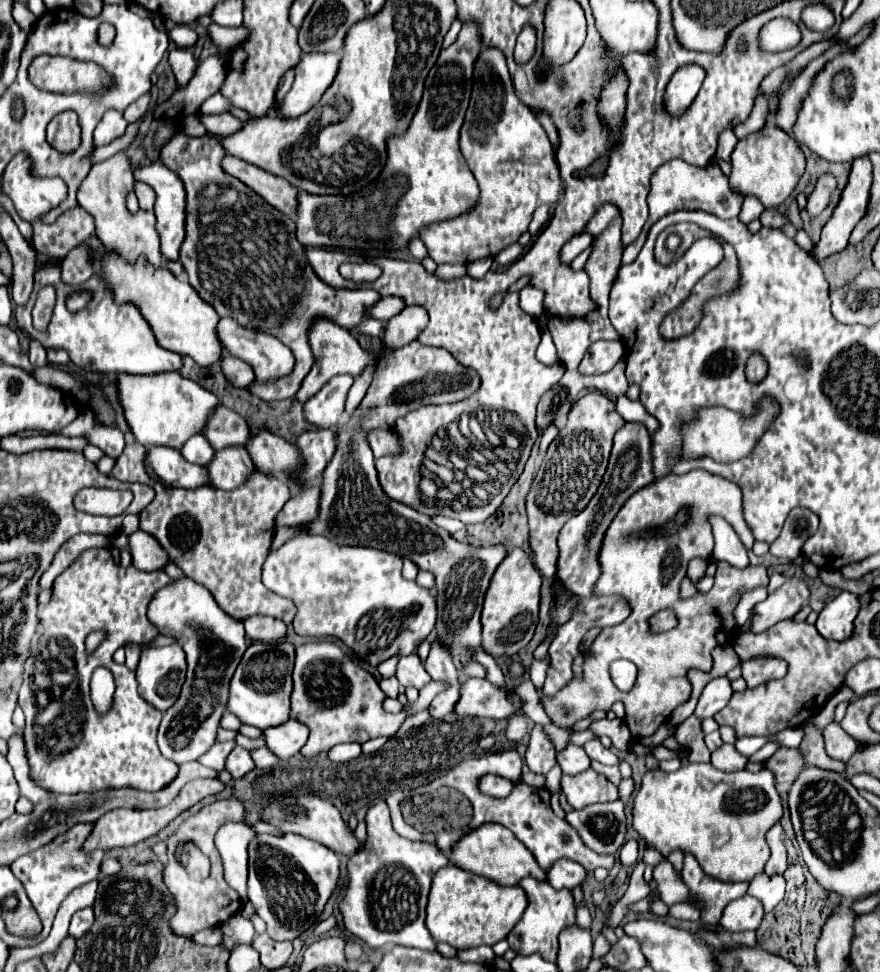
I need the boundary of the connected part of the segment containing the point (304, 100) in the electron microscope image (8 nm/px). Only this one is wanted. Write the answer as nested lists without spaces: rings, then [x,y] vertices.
[[[339,52],[303,54],[301,62],[295,66],[293,88],[285,96],[285,100],[279,102],[281,116],[293,118],[311,110],[333,84],[339,72],[339,62]]]

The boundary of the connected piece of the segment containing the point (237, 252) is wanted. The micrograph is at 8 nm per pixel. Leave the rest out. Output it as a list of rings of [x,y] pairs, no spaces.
[[[179,132],[179,134],[177,134],[177,140],[171,140],[171,142],[165,146],[165,152],[161,152],[161,156],[159,156],[159,160],[161,160],[169,170],[173,170],[173,172],[177,172],[177,174],[181,176],[181,180],[183,180],[183,184],[185,184],[185,190],[187,190],[187,236],[185,236],[185,242],[183,242],[183,246],[181,246],[181,256],[179,256],[179,260],[181,260],[181,264],[183,264],[187,276],[189,276],[189,284],[199,292],[199,296],[201,296],[205,302],[213,304],[213,308],[217,308],[217,312],[231,312],[231,316],[233,316],[235,320],[249,320],[249,326],[255,326],[257,330],[267,332],[267,334],[279,338],[285,346],[289,346],[289,348],[293,350],[297,362],[295,362],[293,372],[291,372],[289,376],[285,376],[285,380],[273,380],[273,382],[269,382],[269,384],[253,384],[253,386],[251,386],[251,392],[253,392],[255,396],[259,396],[261,400],[265,400],[265,402],[293,398],[293,396],[297,394],[297,390],[299,390],[303,378],[309,374],[309,370],[311,370],[311,366],[313,366],[313,352],[311,352],[311,346],[309,346],[309,340],[307,340],[307,334],[309,334],[311,324],[313,324],[317,318],[328,318],[335,324],[345,327],[346,330],[350,331],[361,322],[370,318],[368,315],[369,308],[381,300],[381,294],[375,292],[375,290],[371,290],[371,288],[367,288],[367,290],[345,290],[345,288],[333,288],[333,286],[325,284],[325,282],[313,272],[311,264],[307,262],[305,246],[299,244],[299,240],[295,238],[295,222],[293,222],[293,218],[281,214],[277,208],[269,206],[257,192],[253,192],[253,190],[251,190],[249,186],[245,186],[241,180],[229,176],[229,174],[221,168],[221,160],[223,160],[225,156],[227,156],[225,148],[221,146],[221,142],[219,142],[211,132],[207,132],[205,136],[199,136],[199,138],[193,138],[193,136],[187,136],[187,134],[181,134],[181,132]]]

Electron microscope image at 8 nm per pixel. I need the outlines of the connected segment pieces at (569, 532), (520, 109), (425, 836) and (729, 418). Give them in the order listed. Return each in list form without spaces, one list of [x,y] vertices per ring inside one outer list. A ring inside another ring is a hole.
[[[641,424],[641,434],[635,436],[633,442],[625,442],[623,438],[613,440],[613,450],[609,456],[609,466],[603,476],[601,486],[597,488],[593,500],[587,504],[583,512],[573,516],[559,532],[559,562],[557,562],[557,576],[565,582],[565,586],[577,594],[577,596],[593,596],[595,582],[601,576],[601,566],[599,566],[599,550],[601,550],[601,540],[625,504],[625,500],[635,494],[639,488],[647,486],[653,482],[653,466],[651,466],[651,438]]]
[[[481,48],[475,60],[473,94],[461,128],[461,152],[479,182],[481,200],[477,208],[473,208],[473,212],[447,220],[445,224],[435,224],[433,228],[425,228],[425,232],[421,232],[419,238],[425,242],[429,256],[437,264],[471,264],[483,258],[491,258],[491,256],[495,258],[503,248],[515,244],[519,236],[527,232],[531,216],[537,206],[541,204],[551,206],[559,200],[561,176],[555,162],[555,150],[543,126],[539,124],[537,116],[515,96],[515,88],[505,64],[505,56],[497,48]]]
[[[515,750],[487,752],[481,758],[463,760],[457,768],[451,768],[447,774],[435,778],[427,786],[421,786],[409,792],[397,790],[387,796],[393,828],[397,830],[399,836],[405,836],[409,840],[437,844],[437,848],[441,848],[449,856],[451,848],[465,834],[477,830],[487,822],[495,822],[509,828],[533,852],[535,860],[543,870],[549,870],[553,862],[557,862],[559,858],[569,858],[573,862],[579,862],[589,872],[593,872],[599,866],[611,870],[613,856],[597,856],[595,852],[589,852],[589,848],[581,844],[581,838],[577,836],[577,832],[573,832],[573,828],[569,828],[565,820],[553,814],[549,806],[549,792],[545,788],[541,792],[539,788],[521,782],[521,766],[523,762]],[[485,774],[507,776],[511,782],[515,782],[515,788],[507,798],[485,796],[477,788],[479,778]]]
[[[765,400],[761,406],[761,412],[753,416],[753,420],[741,420],[735,412],[729,412],[725,408],[707,408],[699,412],[699,418],[693,424],[684,424],[683,430],[683,456],[695,458],[709,456],[720,462],[734,462],[749,455],[753,450],[753,444],[759,440],[761,432],[773,422],[777,416],[777,404],[771,400]]]

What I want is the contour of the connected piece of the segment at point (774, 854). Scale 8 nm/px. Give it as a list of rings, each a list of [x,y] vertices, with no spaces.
[[[775,824],[769,832],[767,832],[767,842],[771,846],[771,858],[765,864],[765,874],[767,876],[775,876],[775,874],[783,874],[787,870],[787,850],[783,844],[783,828],[781,824]]]

